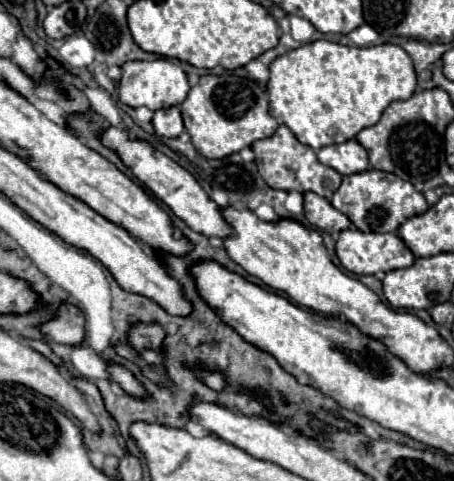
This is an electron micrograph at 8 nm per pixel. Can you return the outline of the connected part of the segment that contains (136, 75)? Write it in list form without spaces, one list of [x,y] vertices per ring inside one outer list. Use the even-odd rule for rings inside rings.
[[[158,58],[152,62],[142,62],[142,60],[126,62],[122,66],[122,78],[118,82],[120,102],[126,106],[132,106],[132,108],[146,106],[150,110],[160,110],[160,108],[176,106],[176,104],[184,102],[188,90],[190,90],[188,78],[186,78],[180,62],[172,58]]]

